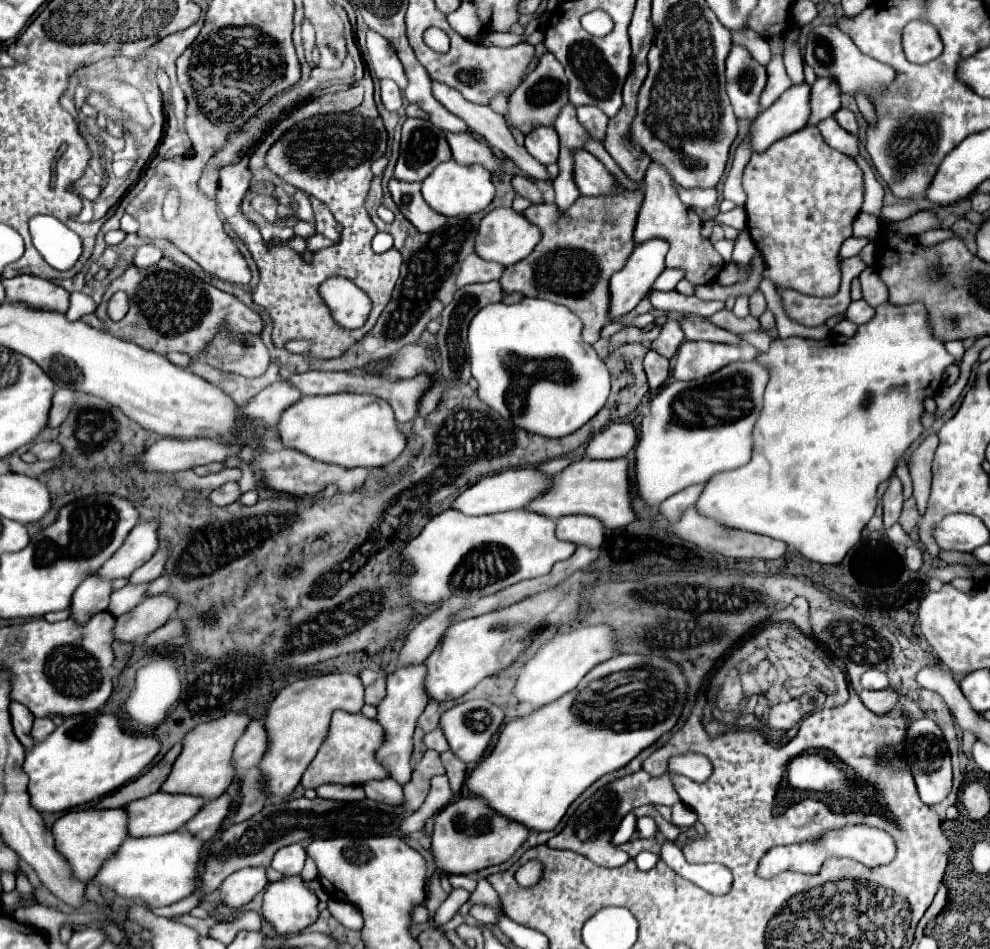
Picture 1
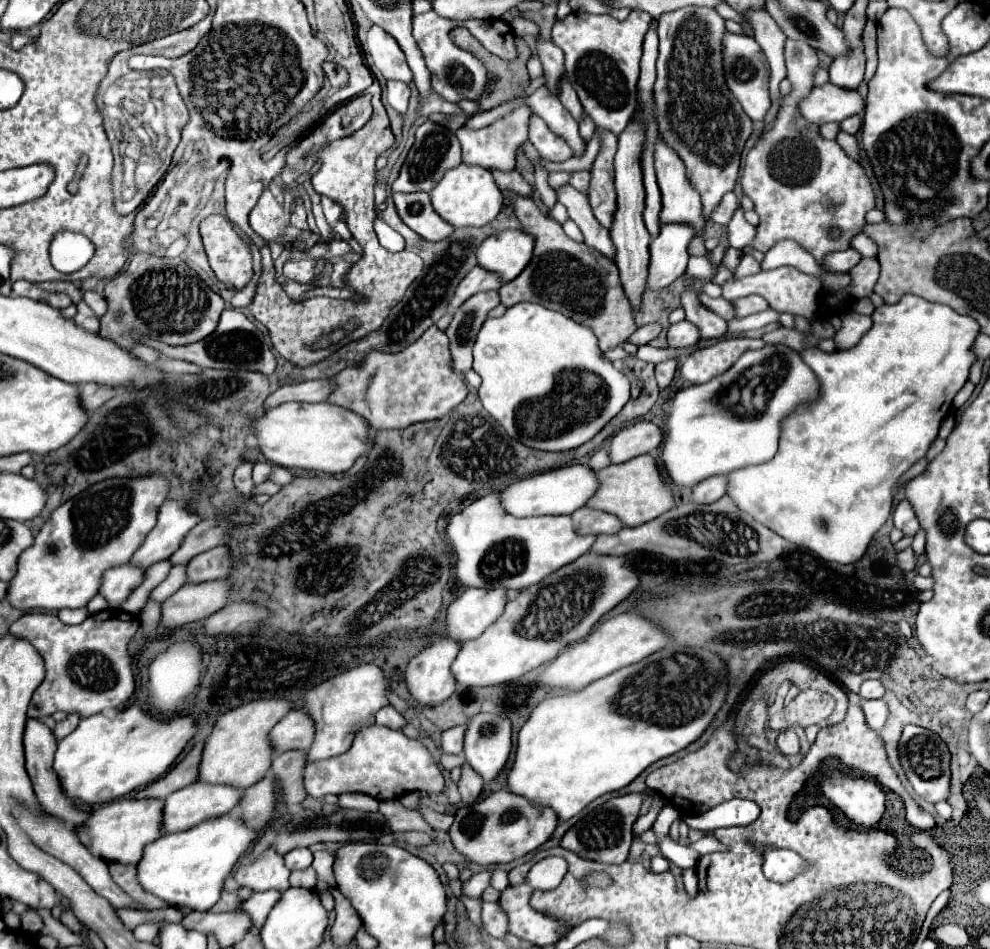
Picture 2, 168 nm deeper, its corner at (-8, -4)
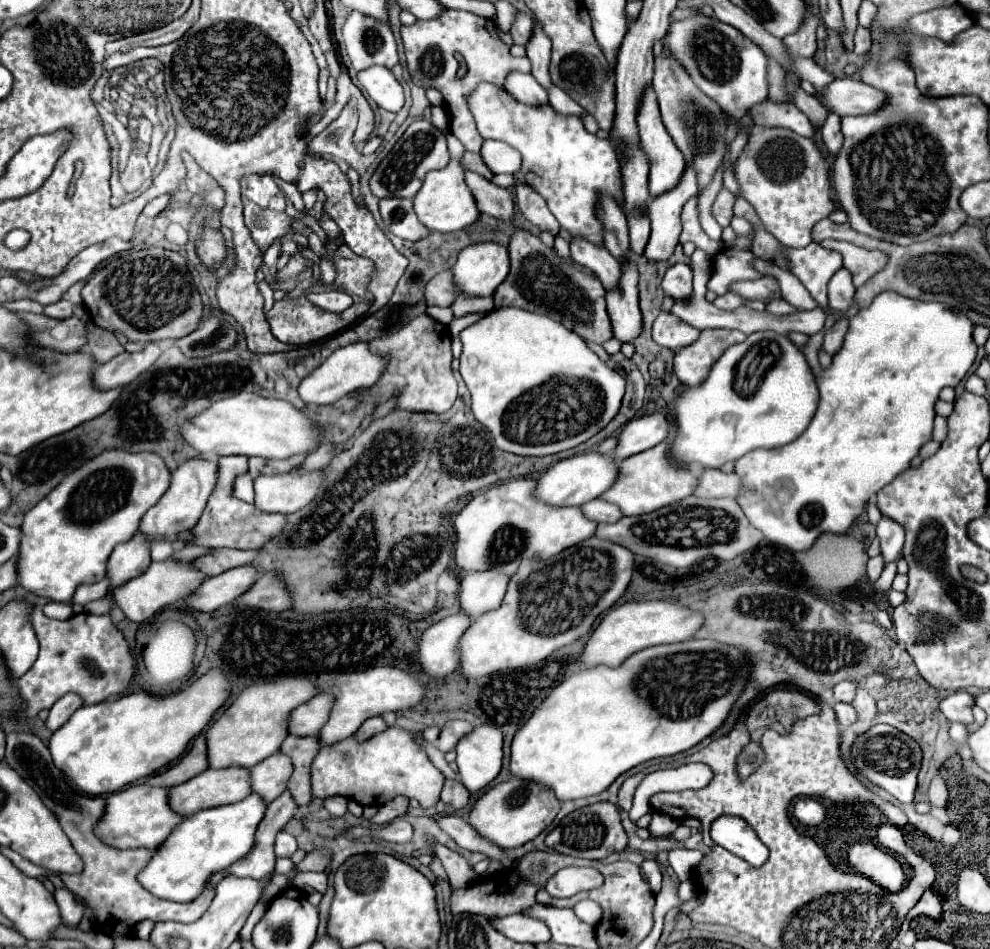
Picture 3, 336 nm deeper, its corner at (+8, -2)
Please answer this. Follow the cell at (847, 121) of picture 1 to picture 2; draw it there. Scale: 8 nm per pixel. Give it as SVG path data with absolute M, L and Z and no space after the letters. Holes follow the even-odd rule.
M852 115L852 117L848 117L848 119L844 119L840 123L840 129L844 129L850 135L854 135L856 131L860 131L860 125L862 125L862 117L860 115Z

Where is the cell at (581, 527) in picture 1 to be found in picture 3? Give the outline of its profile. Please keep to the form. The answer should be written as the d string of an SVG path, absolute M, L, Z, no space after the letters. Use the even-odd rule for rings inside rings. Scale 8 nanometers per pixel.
M600 499L584 503L580 509L584 511L584 517L588 517L596 523L614 523L616 519L622 517L620 509L614 503L606 503L606 501L600 501Z

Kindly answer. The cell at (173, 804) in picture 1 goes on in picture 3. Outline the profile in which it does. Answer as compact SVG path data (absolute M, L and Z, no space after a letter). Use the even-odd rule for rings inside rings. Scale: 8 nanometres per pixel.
M226 767L226 769L206 769L200 775L192 777L188 783L176 785L168 789L168 805L174 813L188 817L194 815L200 809L208 809L208 807L218 807L218 805L228 805L228 803L236 803L242 801L244 797L248 797L250 791L250 781L248 781L248 769L242 767Z

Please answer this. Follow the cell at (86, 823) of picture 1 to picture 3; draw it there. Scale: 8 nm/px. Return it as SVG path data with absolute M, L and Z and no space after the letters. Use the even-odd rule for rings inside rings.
M132 785L106 797L104 819L96 823L96 837L116 849L156 849L184 817L176 815L168 807L166 789L150 785Z

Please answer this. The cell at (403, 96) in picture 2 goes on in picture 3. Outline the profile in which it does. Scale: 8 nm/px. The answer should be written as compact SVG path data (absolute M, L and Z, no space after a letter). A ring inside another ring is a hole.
M370 67L358 73L358 79L366 93L374 99L374 103L380 109L394 111L398 113L404 105L404 93L396 77L392 75L390 69L384 67Z

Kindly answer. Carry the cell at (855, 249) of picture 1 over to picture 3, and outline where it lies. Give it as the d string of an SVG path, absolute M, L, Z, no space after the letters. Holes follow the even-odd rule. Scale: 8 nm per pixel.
M810 243L802 249L786 249L790 259L792 273L802 281L802 285L810 291L812 299L818 307L828 307L826 283L828 279L842 267L842 259L838 251L830 251L820 247L818 243Z

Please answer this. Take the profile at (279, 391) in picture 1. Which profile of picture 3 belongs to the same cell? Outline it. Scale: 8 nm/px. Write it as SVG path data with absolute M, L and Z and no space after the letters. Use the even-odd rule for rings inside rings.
M352 343L346 345L338 351L334 351L316 371L312 371L308 377L302 379L298 393L304 403L314 403L314 405L326 405L326 403L336 403L340 397L360 389L360 387L370 387L376 383L380 377L382 369L386 365L386 357L380 357L376 353L370 353L366 343Z

